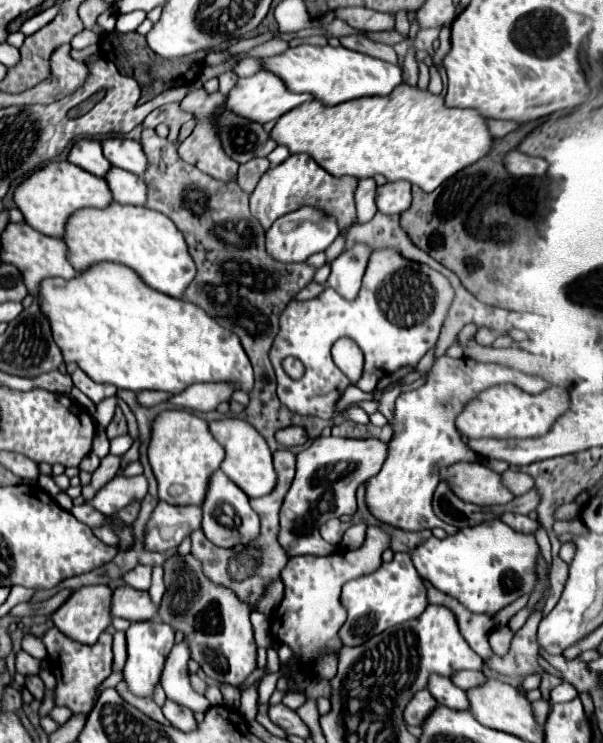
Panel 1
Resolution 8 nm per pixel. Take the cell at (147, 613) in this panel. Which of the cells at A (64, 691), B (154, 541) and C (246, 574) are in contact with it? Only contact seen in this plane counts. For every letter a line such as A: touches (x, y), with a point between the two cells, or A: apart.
A: apart
B: apart
C: apart

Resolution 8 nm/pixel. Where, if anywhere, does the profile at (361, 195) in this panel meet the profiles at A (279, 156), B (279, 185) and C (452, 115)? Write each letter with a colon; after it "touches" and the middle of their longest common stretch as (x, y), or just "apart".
A: apart
B: touches (354, 199)
C: touches (365, 177)

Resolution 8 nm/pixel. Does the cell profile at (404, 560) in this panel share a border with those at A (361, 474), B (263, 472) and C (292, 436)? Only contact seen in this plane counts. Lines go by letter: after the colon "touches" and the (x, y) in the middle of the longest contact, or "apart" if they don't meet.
A: apart
B: apart
C: apart

